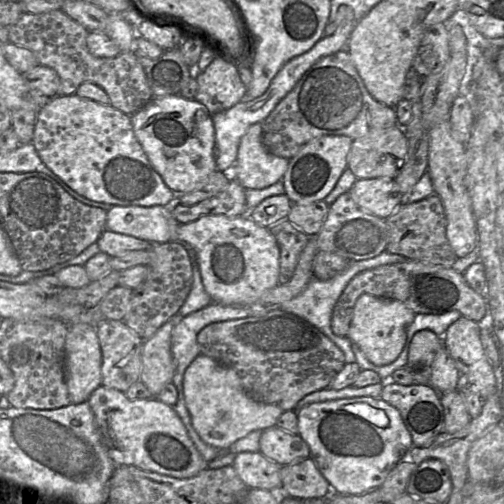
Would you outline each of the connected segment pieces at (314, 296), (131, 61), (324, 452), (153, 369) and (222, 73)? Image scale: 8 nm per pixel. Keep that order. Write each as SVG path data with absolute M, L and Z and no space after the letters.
M384 251L370 259L351 261L348 267L343 272L337 274L331 279L321 281L314 277L311 280L311 282L307 285L307 287L298 296L280 304L279 306L268 306L268 307L279 307L280 309L286 312L304 318L305 320L310 322L313 326L318 328L324 335L326 335L333 343L335 343L342 350L342 352L345 355L346 363L356 362L355 355L352 351L350 339L348 337L340 337L336 335L332 330L331 320L333 309L336 302L338 301L340 295L342 294L347 284L359 273L381 265L407 262L409 260L411 259L406 258L402 255Z
M59 9L41 14L25 13L10 26L9 41L29 49L41 65L58 73L59 95L75 94L82 83L92 82L107 93L111 106L132 116L154 98L137 55L128 51L114 58L95 57L87 49L86 38L89 33L85 27Z
M364 396L310 403L297 412L297 420L298 435L309 446L310 457L331 489L339 494L363 494L380 487L391 469L413 447L411 434L399 411L380 397Z
M171 321L163 324L142 346L142 372L140 381L144 383L153 397L172 383L175 363L171 353Z
M215 58L196 75L198 89L195 100L203 104L211 115L225 111L246 96L238 66L229 59Z

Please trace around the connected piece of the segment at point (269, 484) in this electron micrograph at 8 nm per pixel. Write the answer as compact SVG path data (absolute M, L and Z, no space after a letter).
M261 452L236 454L233 467L249 489L281 492L281 465L269 460Z

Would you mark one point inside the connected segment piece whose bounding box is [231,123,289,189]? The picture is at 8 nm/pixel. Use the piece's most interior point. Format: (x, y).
(255, 168)

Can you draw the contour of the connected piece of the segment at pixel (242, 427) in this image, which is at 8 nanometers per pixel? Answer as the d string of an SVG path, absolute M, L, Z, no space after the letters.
M203 354L186 369L183 392L193 428L206 444L222 451L229 451L236 441L255 430L275 426L284 412L277 405L265 404L251 397L232 368Z

